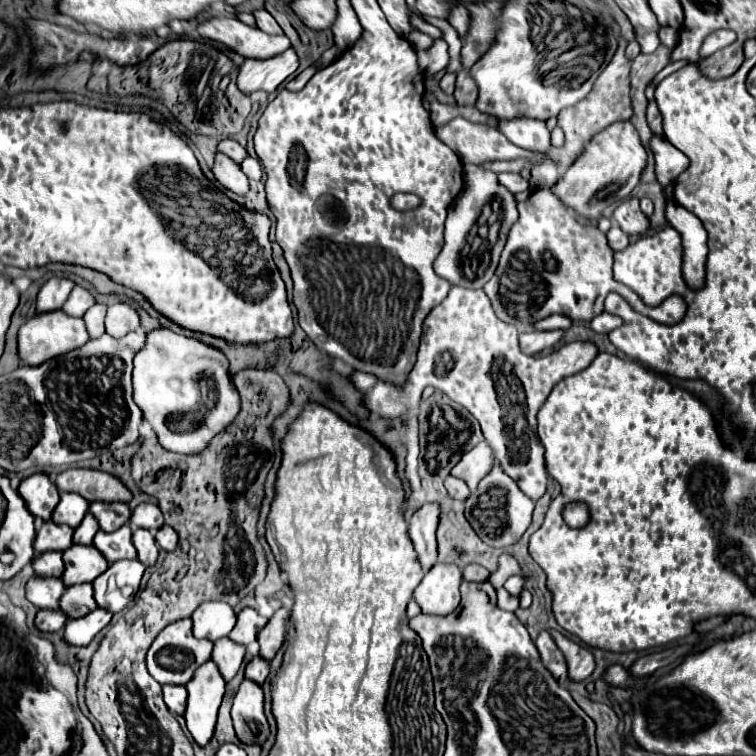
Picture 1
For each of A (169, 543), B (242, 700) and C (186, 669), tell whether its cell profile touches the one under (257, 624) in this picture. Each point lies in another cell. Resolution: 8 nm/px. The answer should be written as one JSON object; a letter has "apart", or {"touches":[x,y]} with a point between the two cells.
{"A":"apart","B":"apart","C":"apart"}

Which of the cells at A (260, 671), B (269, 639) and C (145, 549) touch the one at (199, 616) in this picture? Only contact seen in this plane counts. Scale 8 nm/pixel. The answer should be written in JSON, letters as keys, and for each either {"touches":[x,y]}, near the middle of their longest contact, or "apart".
{"A":"apart","B":"apart","C":"apart"}

